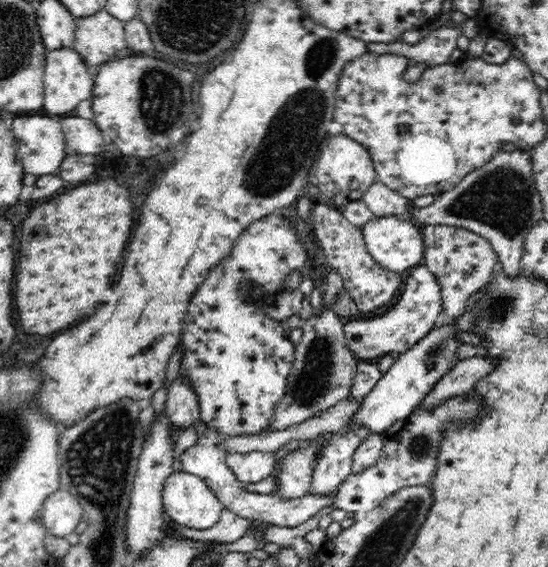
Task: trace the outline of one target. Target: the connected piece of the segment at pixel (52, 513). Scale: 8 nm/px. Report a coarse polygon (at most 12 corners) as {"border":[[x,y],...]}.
{"border":[[62,489],[43,504],[49,534],[68,536],[84,520],[78,498]]}

